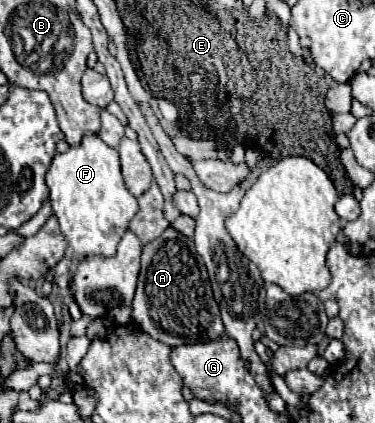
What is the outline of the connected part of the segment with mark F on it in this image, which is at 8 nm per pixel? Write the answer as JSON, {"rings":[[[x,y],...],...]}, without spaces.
{"rings":[[[84,135],[82,143],[66,153],[56,153],[46,173],[50,205],[60,221],[60,231],[68,241],[74,261],[86,255],[114,255],[122,233],[138,211],[136,197],[126,189],[120,173],[118,151],[108,147],[98,135]]]}

